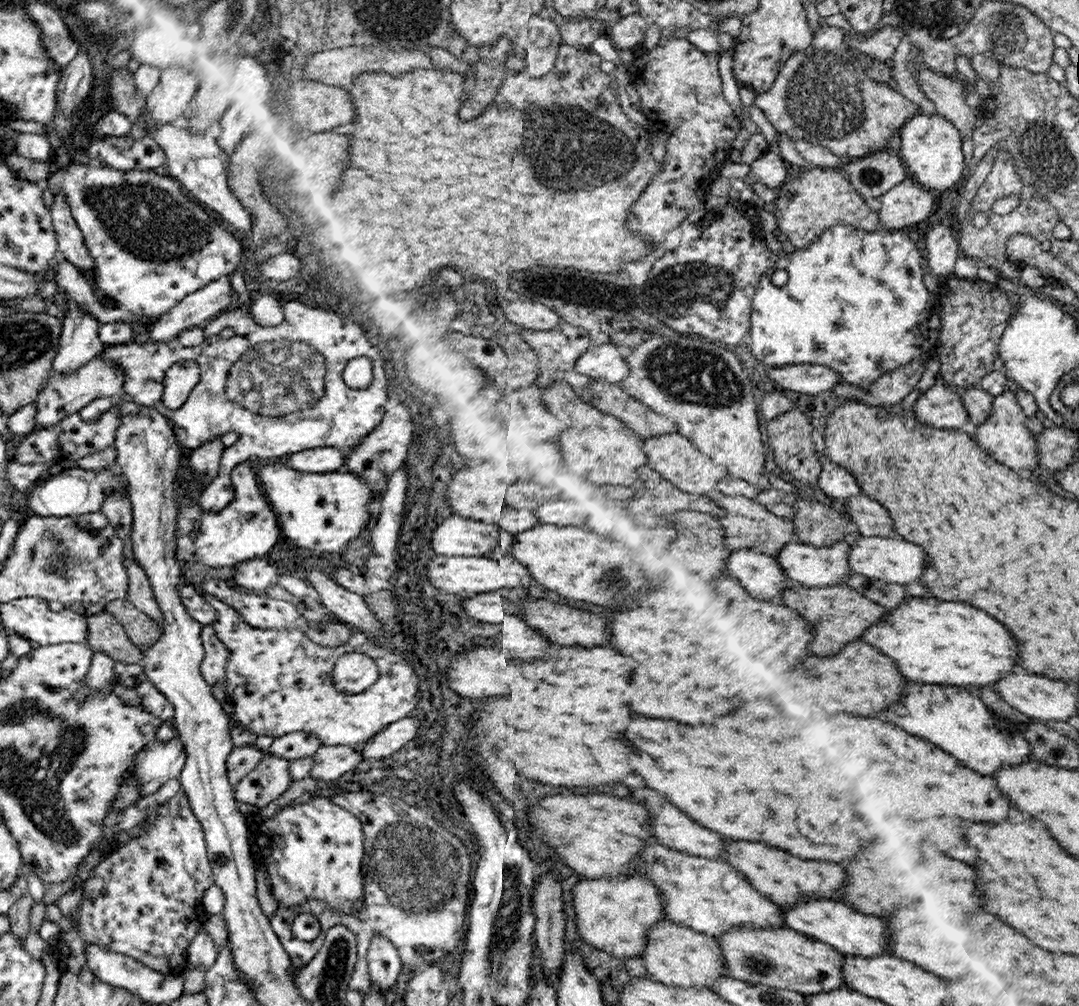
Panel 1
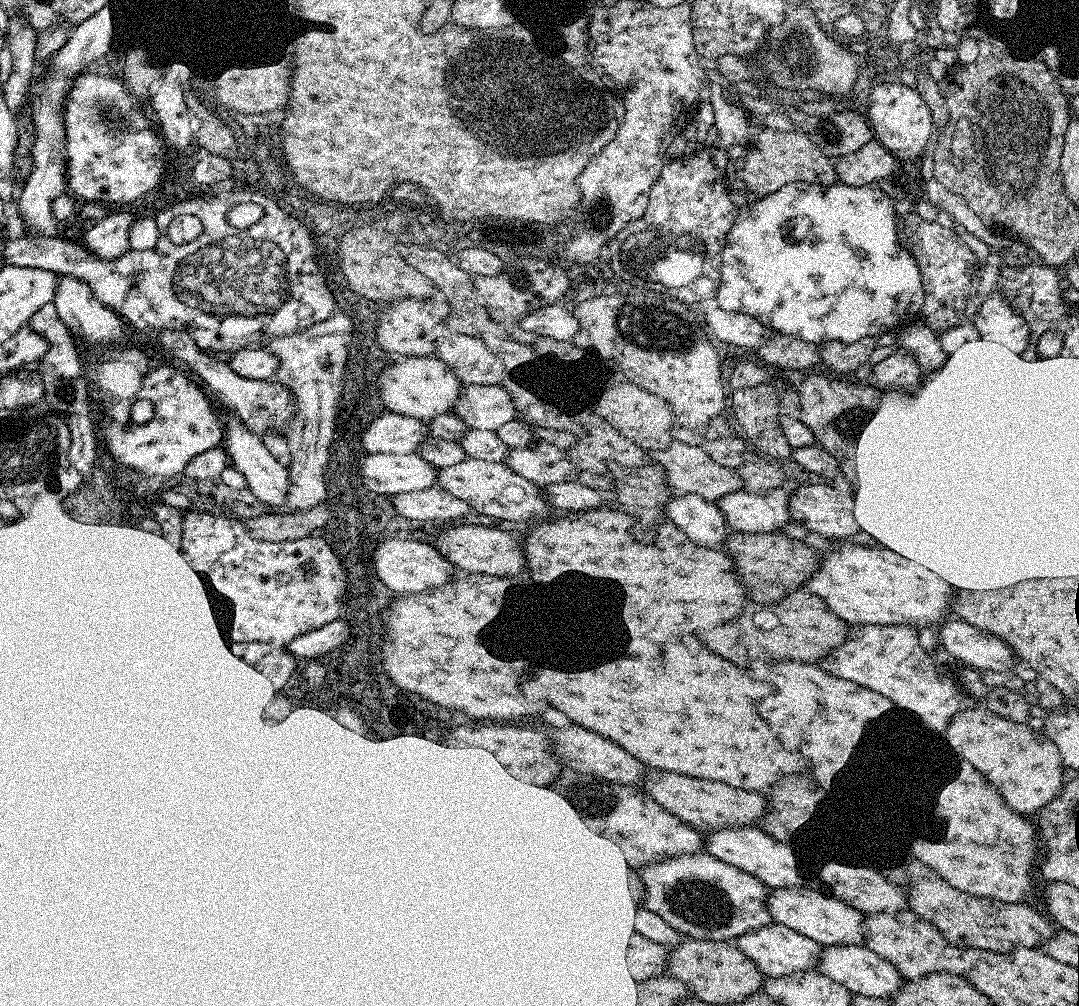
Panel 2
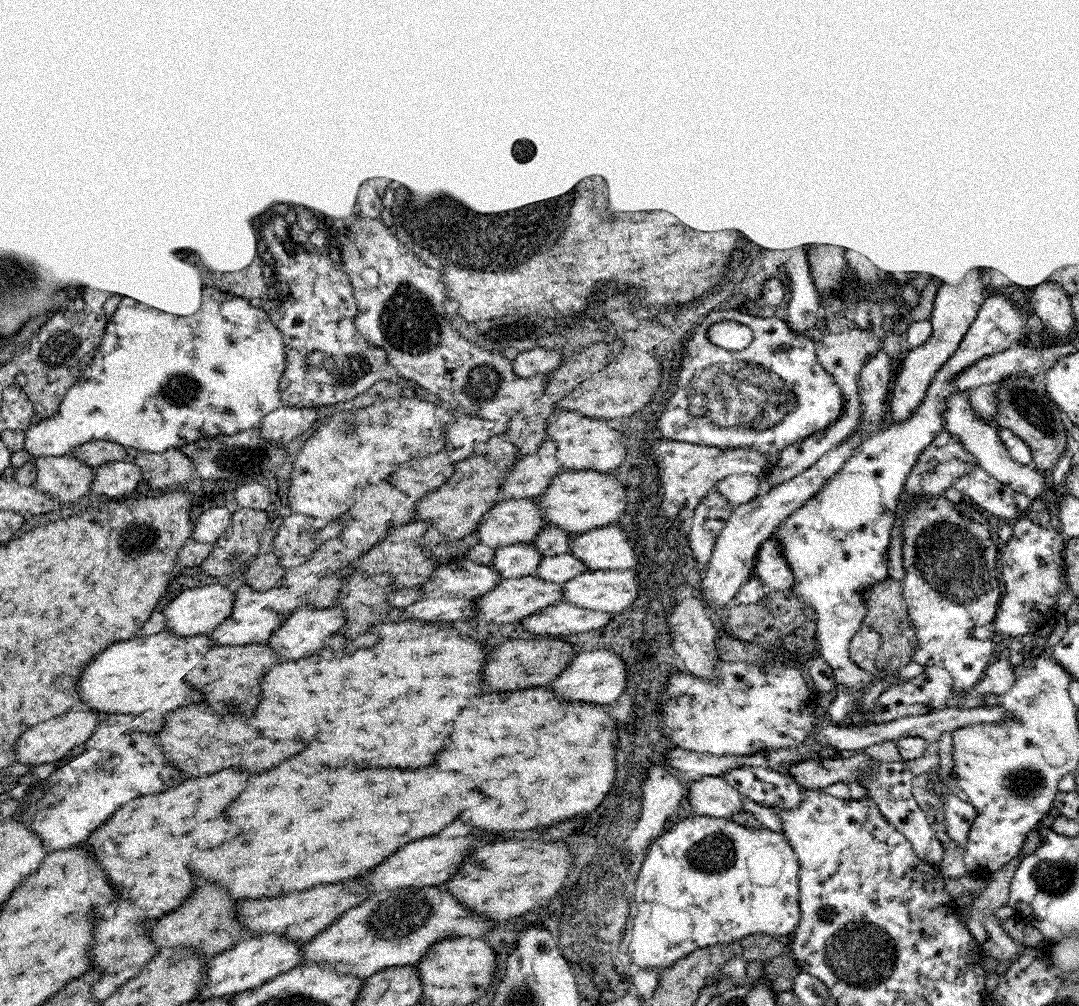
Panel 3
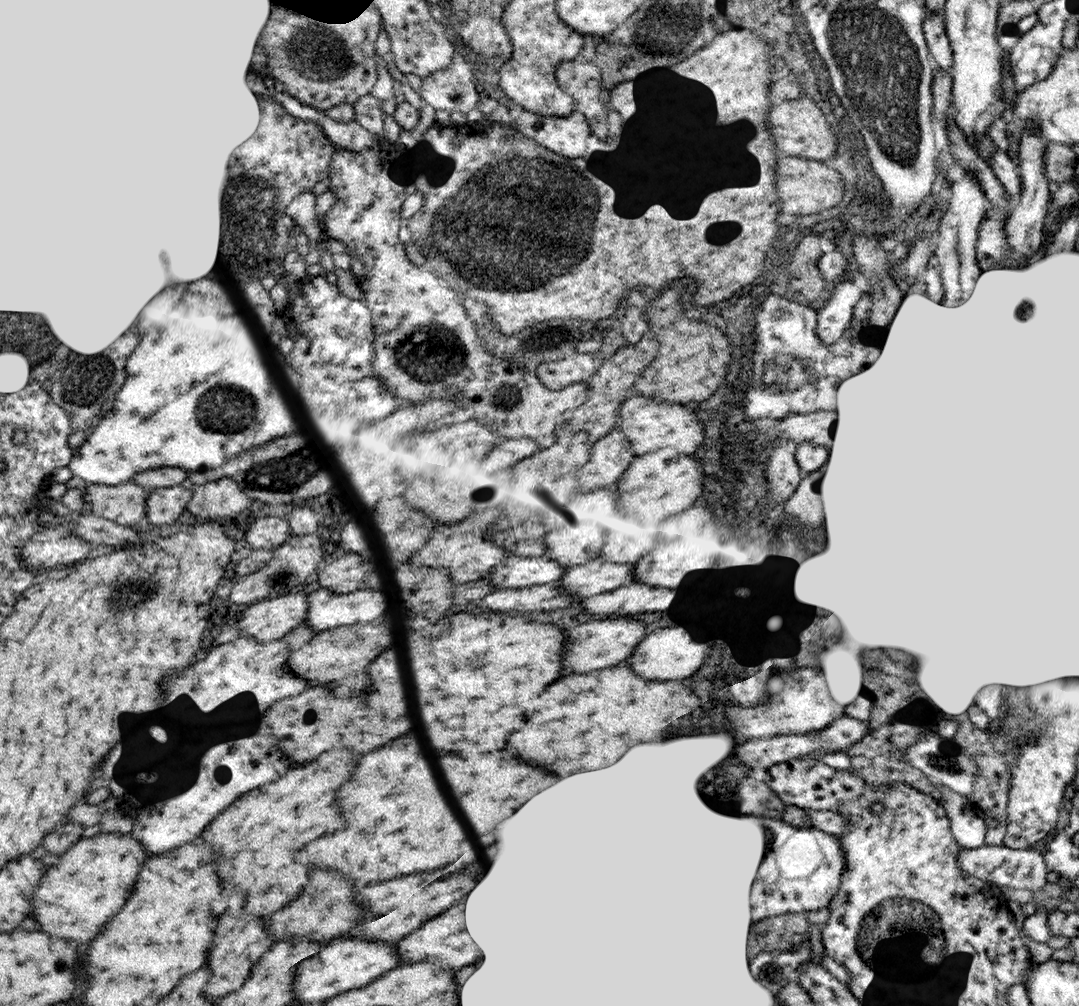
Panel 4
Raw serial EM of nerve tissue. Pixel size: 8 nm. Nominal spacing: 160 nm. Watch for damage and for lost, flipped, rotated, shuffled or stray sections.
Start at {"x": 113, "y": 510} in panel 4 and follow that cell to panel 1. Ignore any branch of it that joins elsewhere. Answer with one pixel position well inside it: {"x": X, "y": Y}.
{"x": 1006, "y": 436}

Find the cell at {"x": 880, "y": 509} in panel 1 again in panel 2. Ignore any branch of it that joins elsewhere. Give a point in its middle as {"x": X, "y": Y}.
{"x": 815, "y": 458}

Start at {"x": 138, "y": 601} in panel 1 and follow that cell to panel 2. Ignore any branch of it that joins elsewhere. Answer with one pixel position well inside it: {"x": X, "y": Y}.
{"x": 66, "y": 391}

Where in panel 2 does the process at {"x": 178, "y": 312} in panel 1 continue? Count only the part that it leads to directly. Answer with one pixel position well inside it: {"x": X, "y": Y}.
{"x": 111, "y": 239}

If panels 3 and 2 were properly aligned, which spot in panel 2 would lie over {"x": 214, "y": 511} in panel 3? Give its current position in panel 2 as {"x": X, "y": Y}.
{"x": 783, "y": 408}

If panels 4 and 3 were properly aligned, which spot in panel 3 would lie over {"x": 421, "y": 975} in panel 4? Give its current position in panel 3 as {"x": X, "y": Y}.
{"x": 361, "y": 966}

